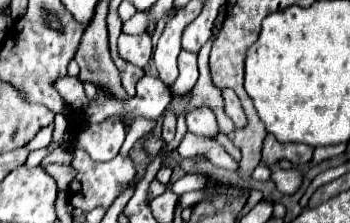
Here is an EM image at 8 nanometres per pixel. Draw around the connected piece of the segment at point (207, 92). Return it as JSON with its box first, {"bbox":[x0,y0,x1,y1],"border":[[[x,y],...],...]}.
{"bbox":[191,25,235,136],"border":[[[215,25],[212,29],[211,38],[207,41],[207,44],[199,50],[199,80],[197,84],[193,86],[193,92],[191,92],[191,106],[211,106],[215,110],[215,116],[217,116],[217,122],[221,126],[221,130],[231,136],[231,132],[235,130],[233,122],[225,116],[223,112],[223,106],[221,106],[221,94],[219,94],[219,88],[211,82],[211,74],[209,69],[209,55],[214,41],[214,34],[216,32]]]}

